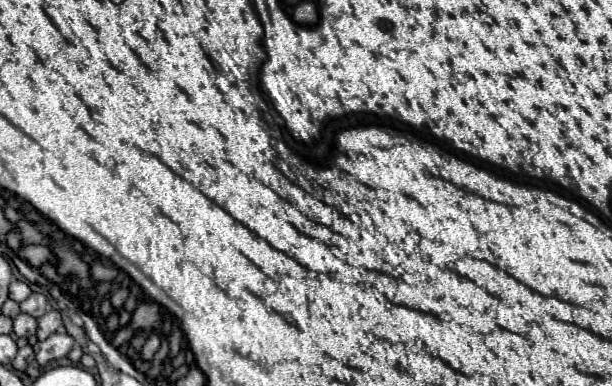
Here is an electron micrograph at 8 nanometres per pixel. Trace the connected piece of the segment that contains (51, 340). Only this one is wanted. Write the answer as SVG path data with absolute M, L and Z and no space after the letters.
M53 333L45 341L39 341L35 345L35 359L37 359L39 365L45 365L45 363L55 361L55 359L61 359L71 351L73 343L75 343L75 339L71 335Z

